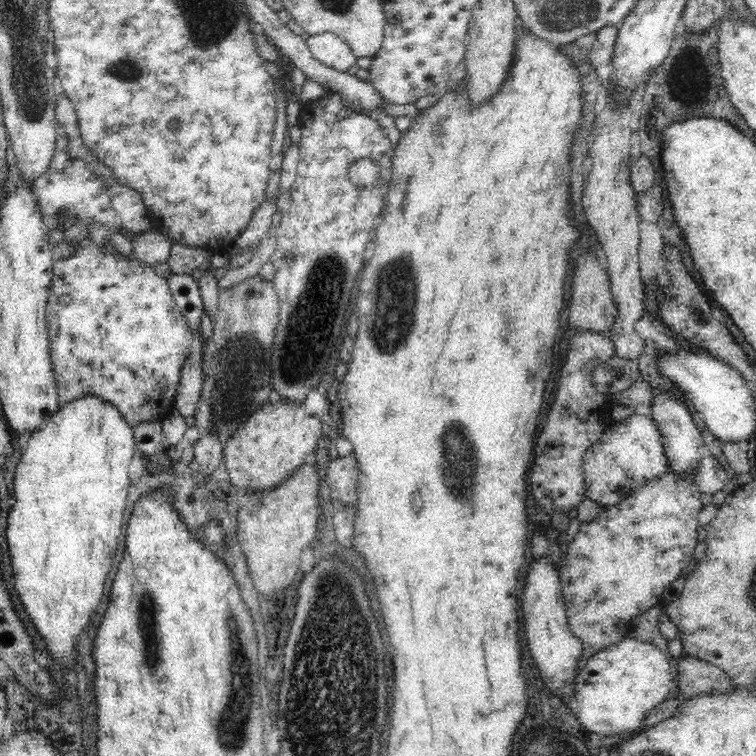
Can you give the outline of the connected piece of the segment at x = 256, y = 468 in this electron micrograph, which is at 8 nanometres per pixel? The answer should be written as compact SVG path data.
M281 398L275 404L262 403L237 426L223 450L230 485L246 488L249 495L268 492L306 462L323 428L320 417L308 412L306 400Z

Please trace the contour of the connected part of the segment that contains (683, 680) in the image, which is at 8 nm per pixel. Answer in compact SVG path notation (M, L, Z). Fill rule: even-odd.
M686 654L678 664L676 692L681 699L704 695L704 692L728 692L733 686L724 670L704 659Z

